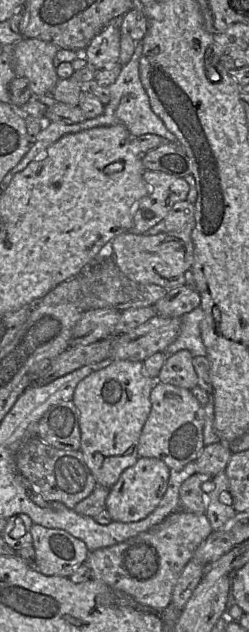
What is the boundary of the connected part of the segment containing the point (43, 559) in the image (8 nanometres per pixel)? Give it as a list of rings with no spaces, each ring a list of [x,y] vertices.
[[[33,523],[30,533],[36,552],[36,571],[43,575],[70,577],[89,555],[86,544],[65,530]]]

